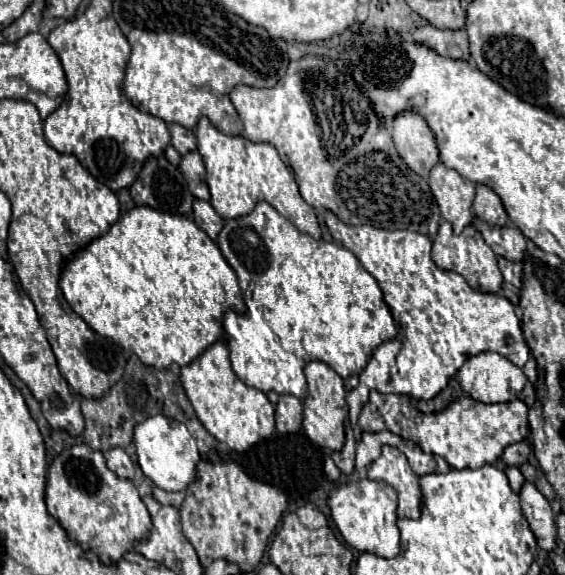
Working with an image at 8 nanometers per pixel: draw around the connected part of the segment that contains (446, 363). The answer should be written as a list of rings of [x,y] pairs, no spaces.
[[[325,213],[327,229],[333,239],[355,253],[361,265],[377,279],[393,319],[399,323],[397,337],[383,341],[359,373],[359,385],[347,393],[349,419],[359,439],[357,417],[371,389],[381,393],[403,393],[413,399],[435,397],[453,377],[463,361],[483,351],[495,351],[513,365],[523,367],[529,359],[529,347],[523,339],[513,305],[493,293],[471,289],[459,273],[439,269],[431,259],[433,241],[415,231],[389,231],[371,225],[345,225],[335,213]]]

